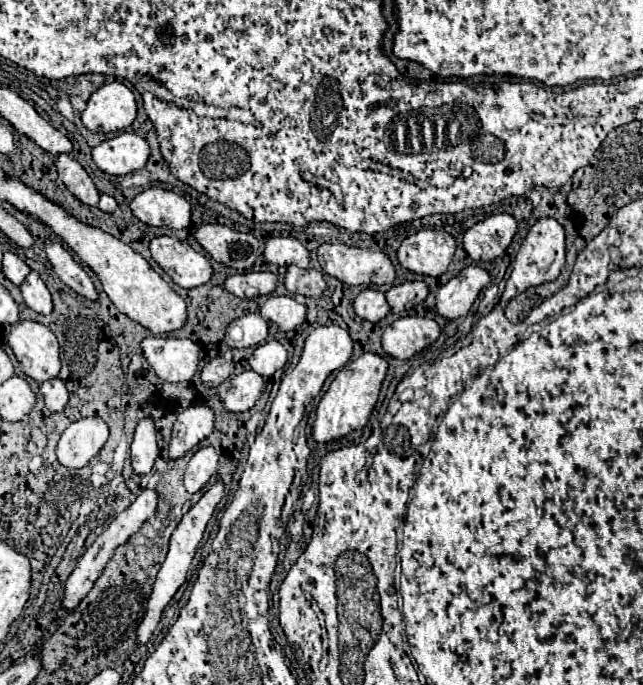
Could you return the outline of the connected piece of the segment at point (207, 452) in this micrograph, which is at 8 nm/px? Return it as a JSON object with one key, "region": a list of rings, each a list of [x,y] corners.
{"region":[[[204,446],[194,452],[194,456],[188,460],[186,472],[184,472],[184,486],[190,494],[196,494],[218,470],[218,454],[212,446]]]}

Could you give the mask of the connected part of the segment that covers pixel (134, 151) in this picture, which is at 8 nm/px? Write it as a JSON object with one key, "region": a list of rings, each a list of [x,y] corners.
{"region":[[[122,132],[92,148],[94,164],[112,176],[124,176],[144,168],[148,156],[150,148],[146,140],[134,132]]]}

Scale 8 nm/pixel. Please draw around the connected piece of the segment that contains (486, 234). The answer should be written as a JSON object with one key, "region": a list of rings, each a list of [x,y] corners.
{"region":[[[496,214],[468,228],[462,246],[474,262],[490,262],[504,254],[516,234],[516,220],[510,214]]]}

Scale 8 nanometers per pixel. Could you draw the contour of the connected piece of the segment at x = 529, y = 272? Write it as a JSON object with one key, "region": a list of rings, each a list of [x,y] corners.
{"region":[[[540,218],[530,230],[522,244],[522,248],[516,254],[514,270],[510,274],[510,280],[506,282],[504,294],[500,298],[502,306],[506,306],[514,296],[522,294],[530,286],[540,286],[544,282],[552,282],[558,278],[562,266],[564,266],[564,228],[554,218]]]}

